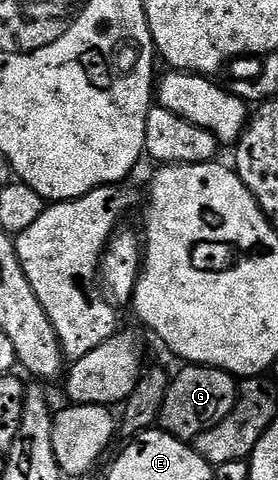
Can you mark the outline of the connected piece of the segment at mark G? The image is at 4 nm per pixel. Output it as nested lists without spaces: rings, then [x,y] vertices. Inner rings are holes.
[[[184,366],[180,373],[171,377],[166,398],[162,402],[162,410],[158,421],[159,427],[185,442],[195,442],[206,430],[218,426],[236,401],[238,391],[237,377],[221,368],[205,368],[203,366]]]

